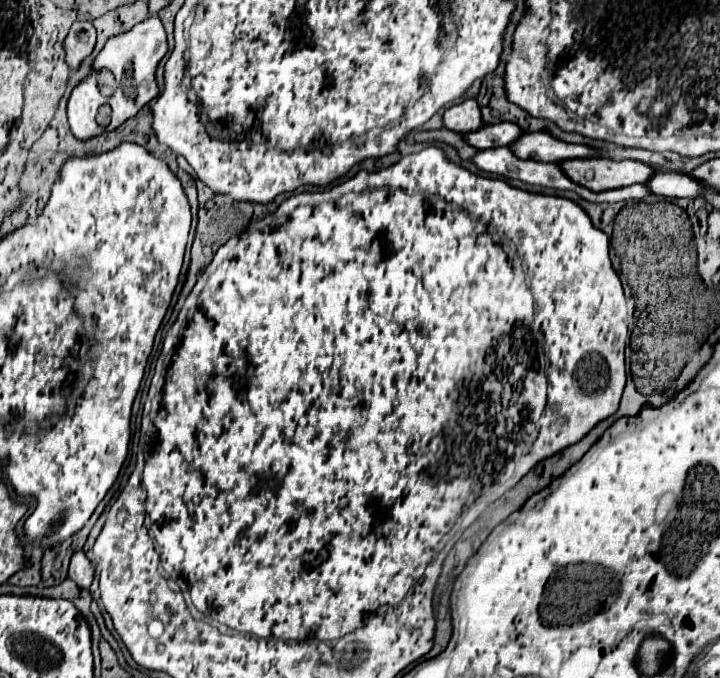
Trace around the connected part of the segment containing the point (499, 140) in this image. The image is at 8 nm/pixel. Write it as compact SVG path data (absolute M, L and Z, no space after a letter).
M501 122L495 126L483 126L475 132L467 132L463 134L463 140L477 150L487 150L495 146L509 146L509 142L513 142L517 136L521 136L521 130L517 130L517 126L511 122Z

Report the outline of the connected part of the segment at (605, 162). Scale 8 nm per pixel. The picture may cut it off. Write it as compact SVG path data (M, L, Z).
M605 156L563 160L559 166L567 178L571 178L579 186L585 186L591 192L613 190L637 182L645 184L653 174L653 168L643 162L635 162L635 160L617 162Z

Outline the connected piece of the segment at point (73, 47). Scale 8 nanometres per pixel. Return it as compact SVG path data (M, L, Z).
M75 22L69 30L69 36L65 40L65 52L67 52L67 66L71 70L77 70L81 62L93 52L95 46L95 28L91 22Z

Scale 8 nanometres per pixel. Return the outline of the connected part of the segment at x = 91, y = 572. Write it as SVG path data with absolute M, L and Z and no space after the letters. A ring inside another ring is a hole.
M75 552L71 556L71 566L69 566L69 578L73 582L77 582L77 586L81 588L89 588L95 576L95 568L91 566L91 562L87 560L85 552Z

